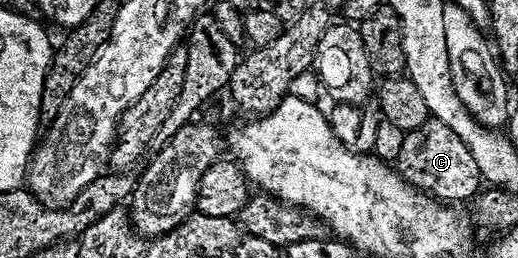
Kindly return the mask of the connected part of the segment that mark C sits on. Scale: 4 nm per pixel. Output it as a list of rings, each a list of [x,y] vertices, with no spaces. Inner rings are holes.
[[[429,117],[422,128],[407,131],[402,140],[402,152],[398,152],[394,163],[405,180],[416,189],[431,194],[449,204],[464,204],[464,201],[475,199],[482,186],[480,169],[470,156],[470,148],[442,120]]]

